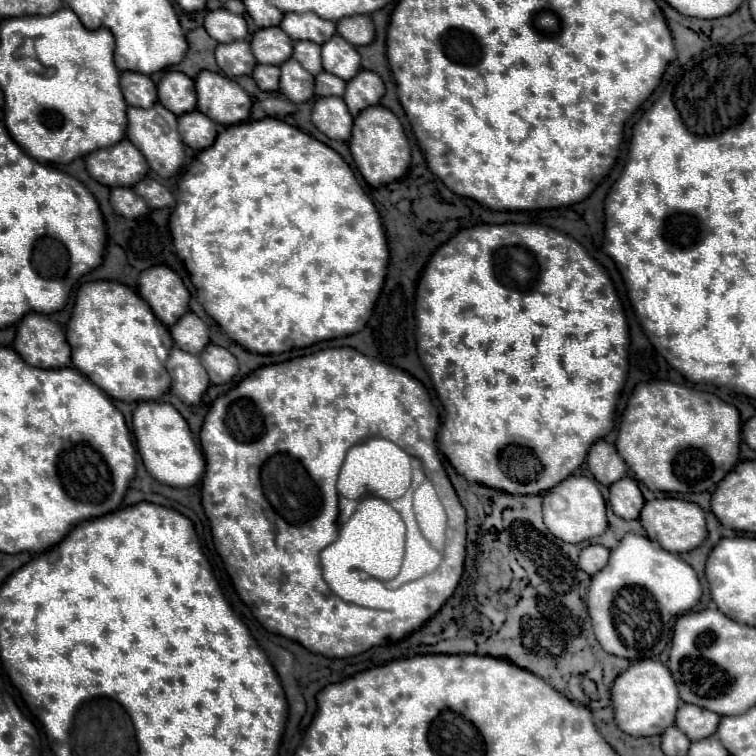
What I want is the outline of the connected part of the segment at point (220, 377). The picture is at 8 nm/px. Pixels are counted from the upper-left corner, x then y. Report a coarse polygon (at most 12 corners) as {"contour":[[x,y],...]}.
{"contour":[[209,343],[199,355],[211,383],[237,375],[237,359],[225,347]]}

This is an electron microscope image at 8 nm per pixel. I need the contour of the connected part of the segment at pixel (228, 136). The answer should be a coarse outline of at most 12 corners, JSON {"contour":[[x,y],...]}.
{"contour":[[285,121],[225,127],[172,268],[235,343],[365,327],[381,217]]}

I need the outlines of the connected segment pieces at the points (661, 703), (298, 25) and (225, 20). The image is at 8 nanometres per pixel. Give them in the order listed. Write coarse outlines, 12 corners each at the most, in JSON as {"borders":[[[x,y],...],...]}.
{"borders":[[[659,659],[629,665],[611,687],[617,727],[661,735],[681,705]],[[285,13],[279,27],[293,41],[319,45],[335,33],[335,23],[315,13]],[[227,9],[209,11],[205,31],[219,43],[247,37],[247,23]]]}

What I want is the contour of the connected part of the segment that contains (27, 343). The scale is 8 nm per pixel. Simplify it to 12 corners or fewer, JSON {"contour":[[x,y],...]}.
{"contour":[[27,313],[13,349],[33,367],[71,363],[63,327]]}

